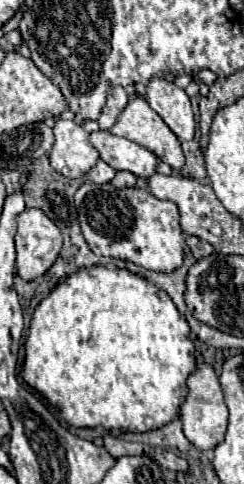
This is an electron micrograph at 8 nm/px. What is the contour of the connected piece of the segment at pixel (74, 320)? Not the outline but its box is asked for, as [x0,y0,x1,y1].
[21,266,197,432]

